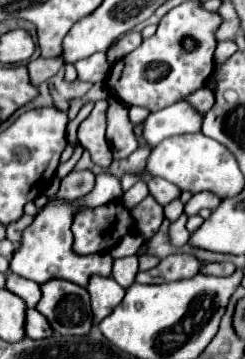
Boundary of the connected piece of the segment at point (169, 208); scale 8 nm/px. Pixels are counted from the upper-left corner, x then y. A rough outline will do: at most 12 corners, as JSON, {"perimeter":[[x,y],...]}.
{"perimeter":[[181,198],[171,200],[165,206],[165,218],[175,222],[183,214]]}

